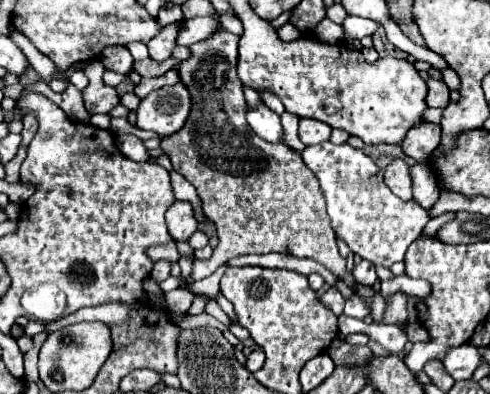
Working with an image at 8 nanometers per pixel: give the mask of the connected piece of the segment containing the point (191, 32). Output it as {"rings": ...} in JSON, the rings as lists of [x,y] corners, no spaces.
{"rings":[[[195,17],[195,19],[187,19],[177,35],[177,45],[193,45],[197,41],[207,39],[209,35],[213,35],[217,29],[217,21],[213,17]]]}

